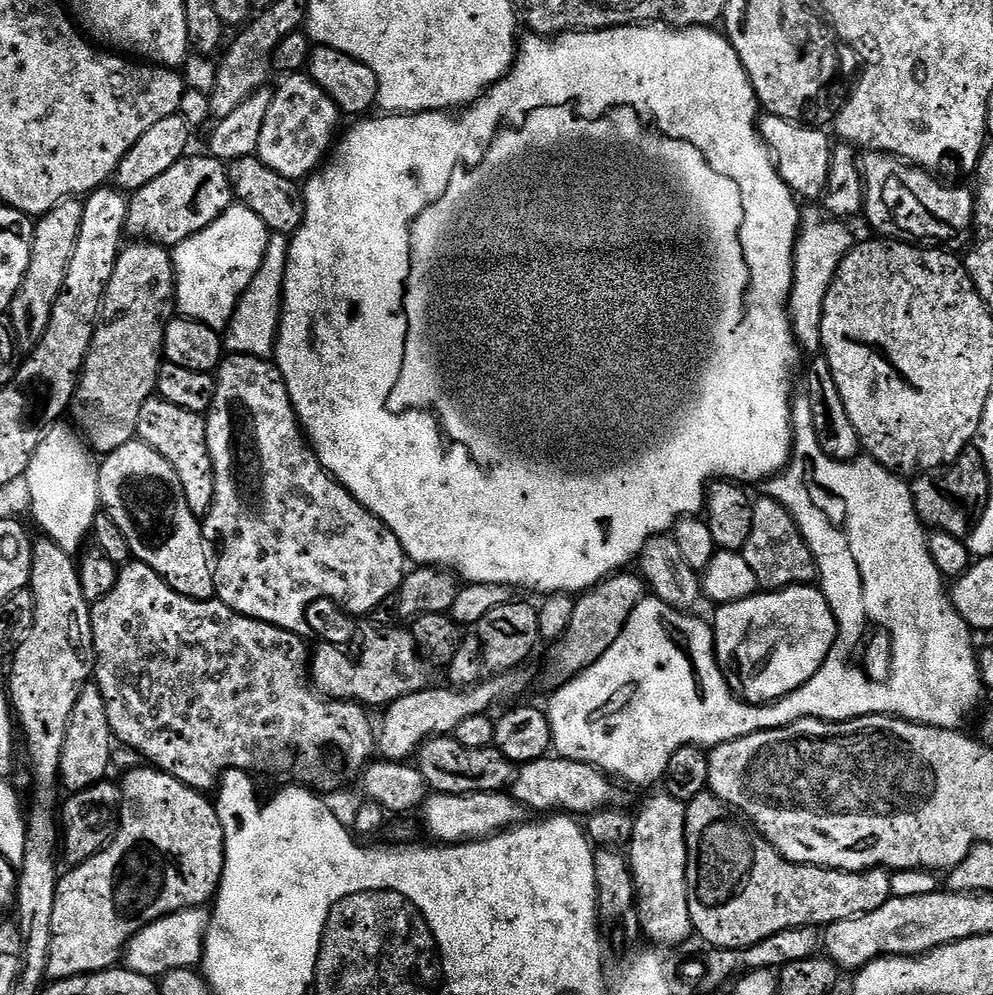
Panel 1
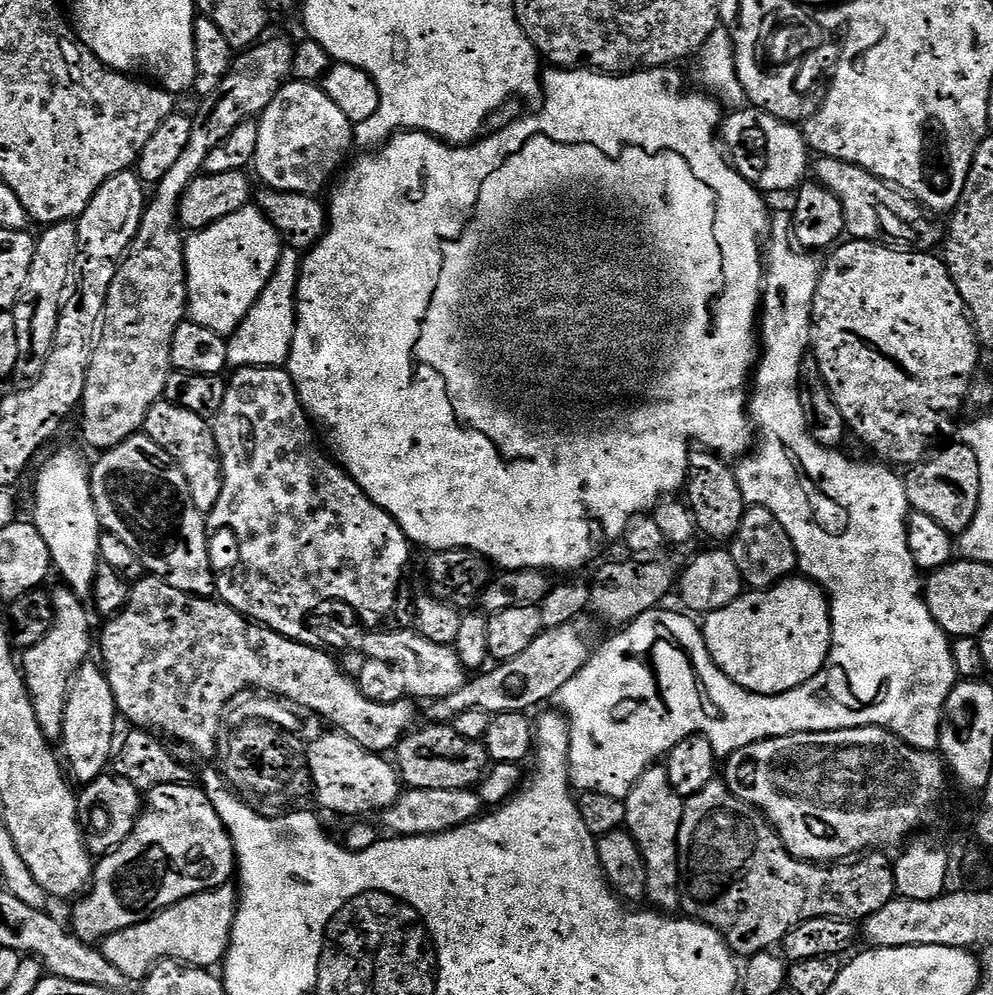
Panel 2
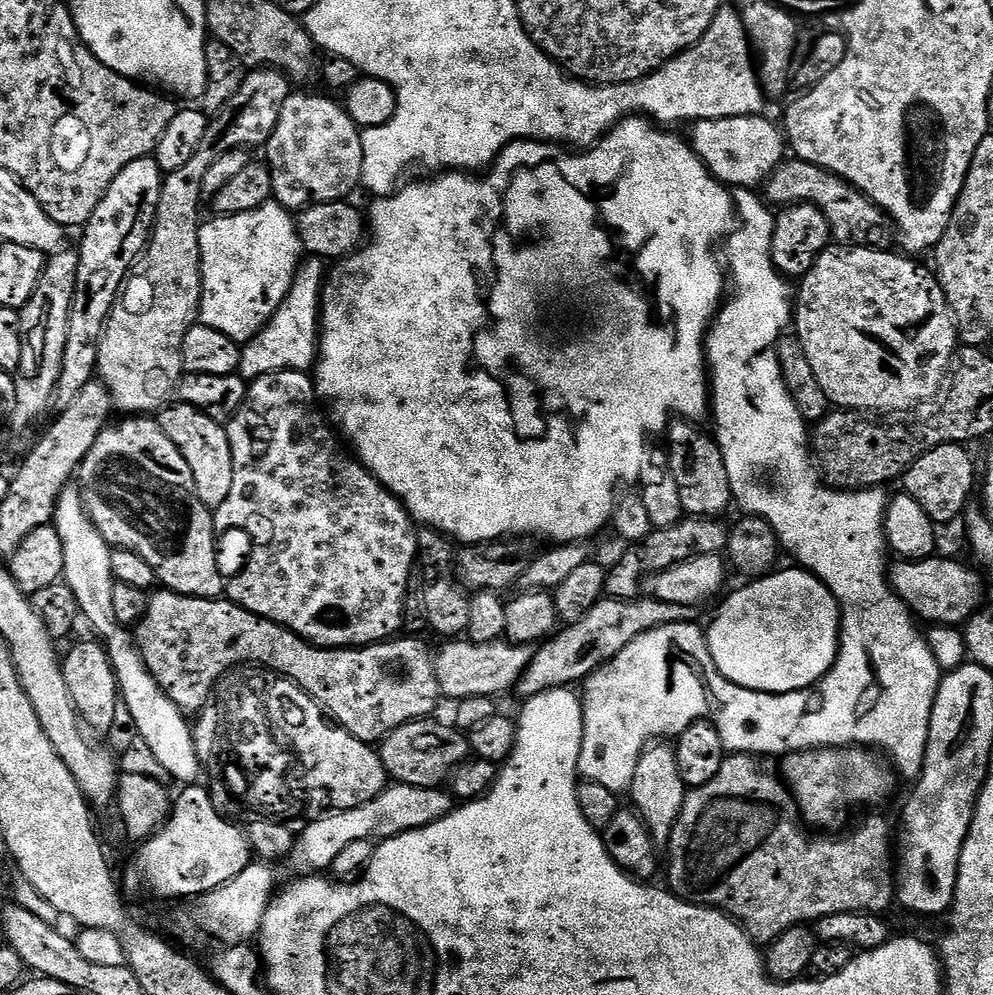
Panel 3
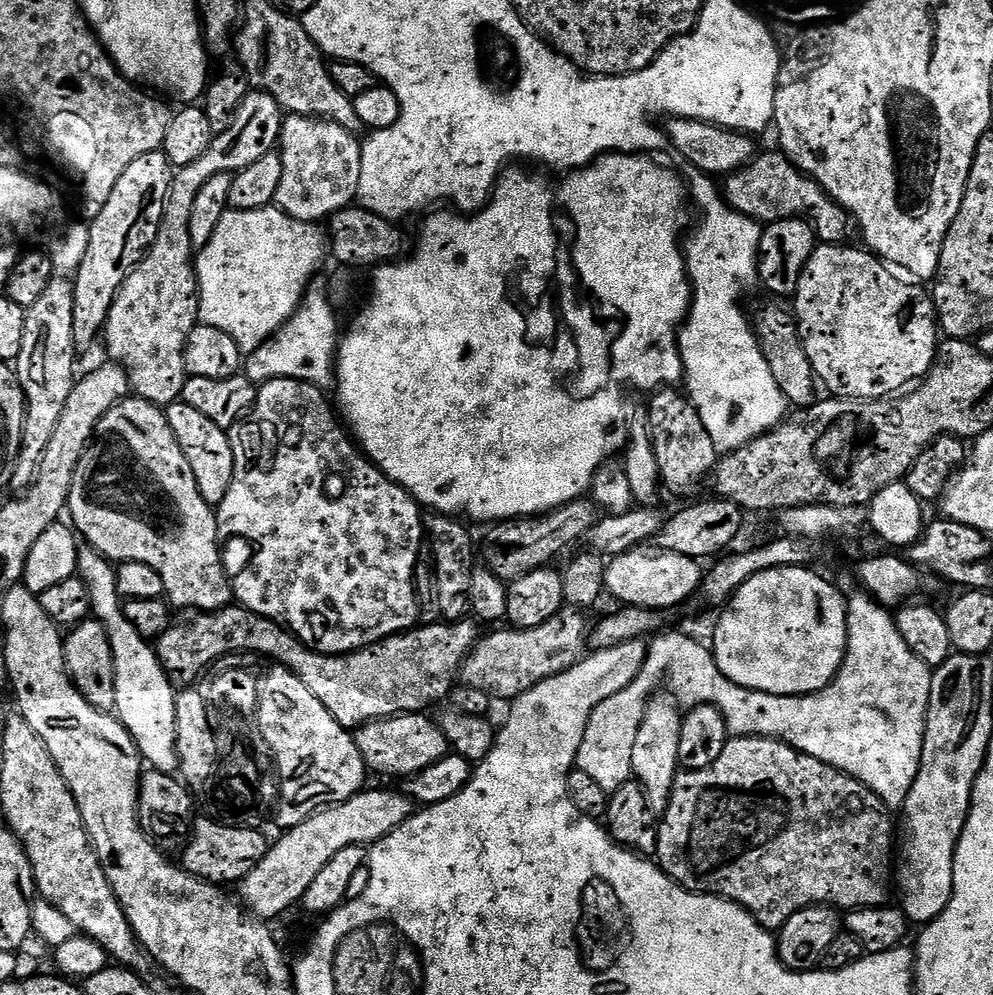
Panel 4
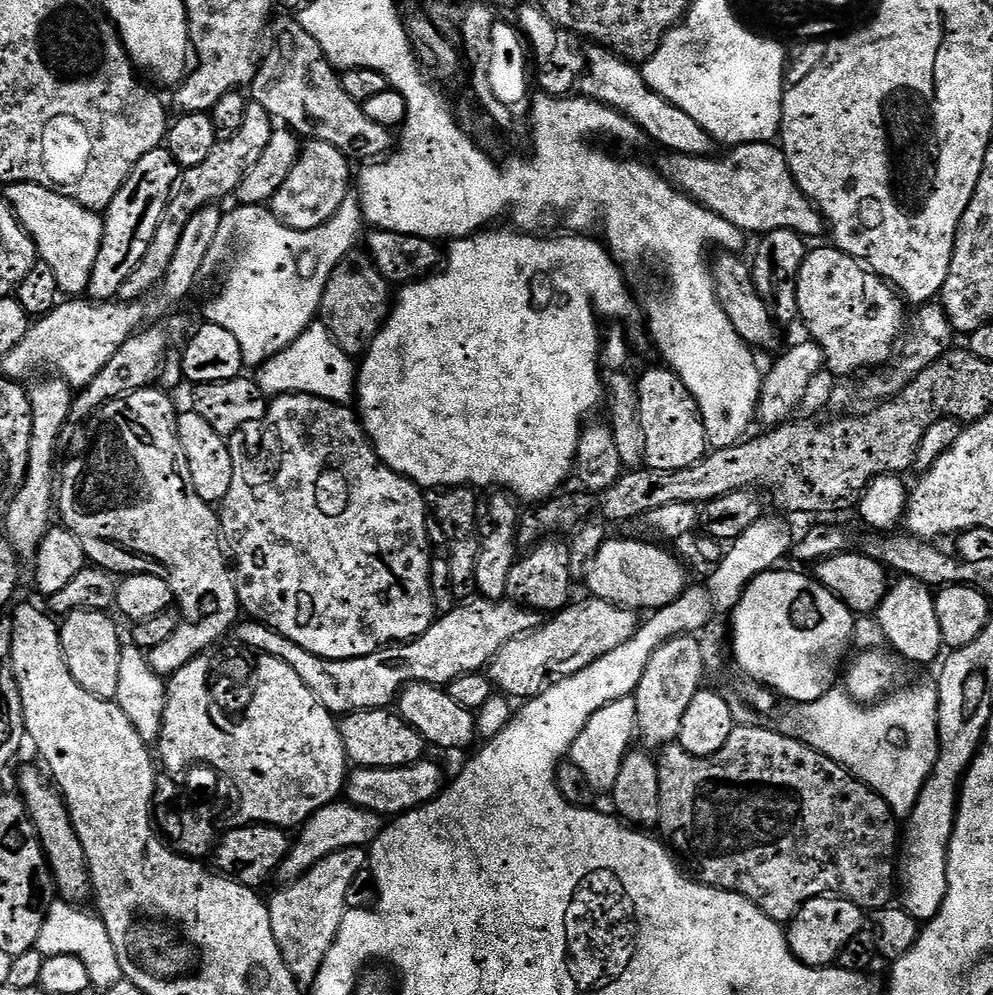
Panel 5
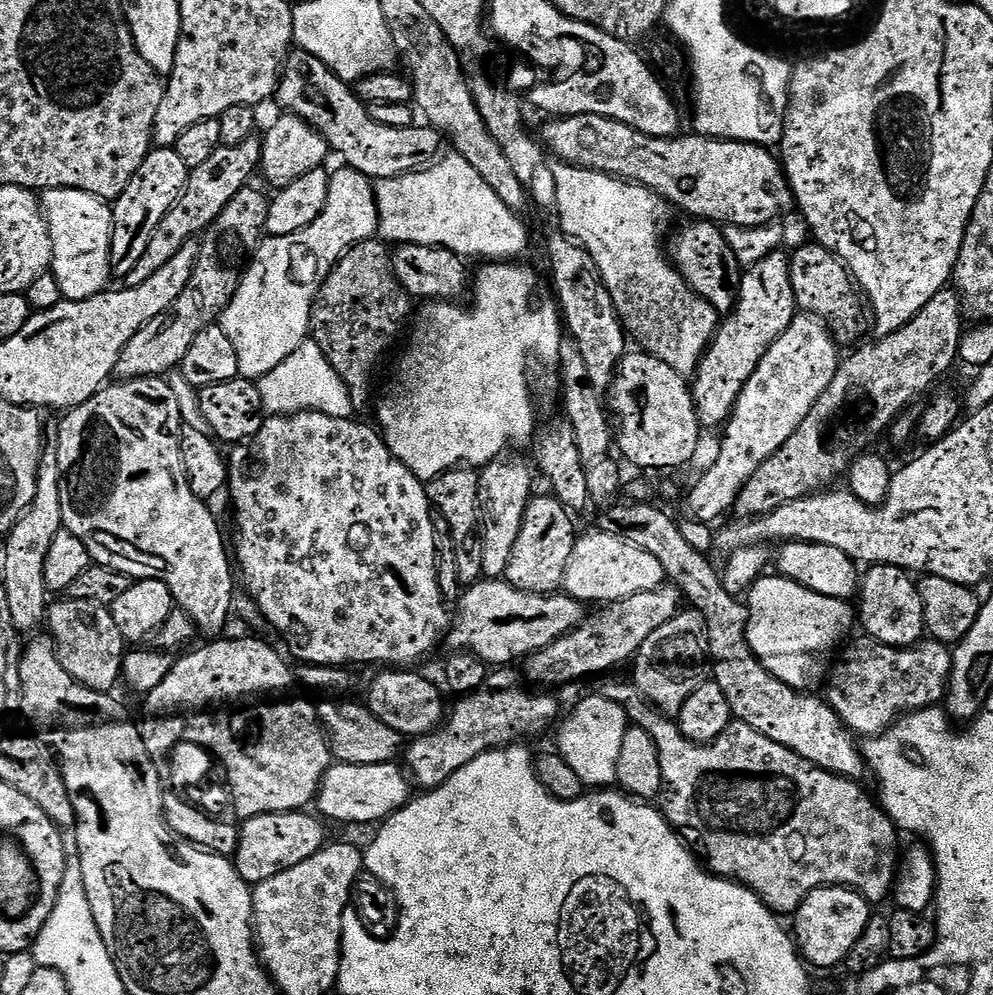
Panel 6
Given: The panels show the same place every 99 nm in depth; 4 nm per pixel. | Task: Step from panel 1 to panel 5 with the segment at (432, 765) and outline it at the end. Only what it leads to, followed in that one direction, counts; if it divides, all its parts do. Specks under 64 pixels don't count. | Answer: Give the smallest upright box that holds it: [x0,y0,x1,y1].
[338,708,426,768]

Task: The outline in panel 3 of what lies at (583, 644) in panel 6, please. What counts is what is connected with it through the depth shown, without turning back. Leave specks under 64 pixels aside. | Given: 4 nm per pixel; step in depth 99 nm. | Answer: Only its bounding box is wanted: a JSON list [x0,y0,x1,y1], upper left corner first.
[435,638,533,702]

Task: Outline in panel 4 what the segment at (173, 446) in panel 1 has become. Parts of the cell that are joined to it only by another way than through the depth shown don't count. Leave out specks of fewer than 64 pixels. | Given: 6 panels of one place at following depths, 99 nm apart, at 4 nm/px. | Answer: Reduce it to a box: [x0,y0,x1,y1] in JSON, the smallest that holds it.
[167,402,236,506]

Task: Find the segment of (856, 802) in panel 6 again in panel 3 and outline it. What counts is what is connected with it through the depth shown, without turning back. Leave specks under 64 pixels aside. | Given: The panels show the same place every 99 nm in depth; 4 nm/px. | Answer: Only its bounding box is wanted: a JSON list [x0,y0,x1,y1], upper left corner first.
[666,754,896,946]

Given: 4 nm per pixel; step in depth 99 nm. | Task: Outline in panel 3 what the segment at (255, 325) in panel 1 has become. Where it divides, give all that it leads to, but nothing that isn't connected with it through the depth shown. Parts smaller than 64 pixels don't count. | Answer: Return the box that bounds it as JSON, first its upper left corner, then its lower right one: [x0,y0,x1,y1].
[238,256,326,381]

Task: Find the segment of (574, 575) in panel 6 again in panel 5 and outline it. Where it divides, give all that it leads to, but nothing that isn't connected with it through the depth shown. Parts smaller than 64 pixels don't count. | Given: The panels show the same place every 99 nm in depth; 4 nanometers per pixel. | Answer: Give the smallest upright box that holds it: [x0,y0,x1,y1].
[586,538,689,610]

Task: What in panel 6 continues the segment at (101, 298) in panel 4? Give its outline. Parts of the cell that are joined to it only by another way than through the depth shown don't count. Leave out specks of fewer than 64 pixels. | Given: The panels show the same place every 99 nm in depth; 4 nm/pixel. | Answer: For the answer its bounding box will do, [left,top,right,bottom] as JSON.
[112,147,189,278]

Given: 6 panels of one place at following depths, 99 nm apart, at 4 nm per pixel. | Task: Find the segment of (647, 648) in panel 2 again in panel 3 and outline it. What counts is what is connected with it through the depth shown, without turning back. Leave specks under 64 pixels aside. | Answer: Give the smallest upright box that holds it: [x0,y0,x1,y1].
[578,188,942,794]

